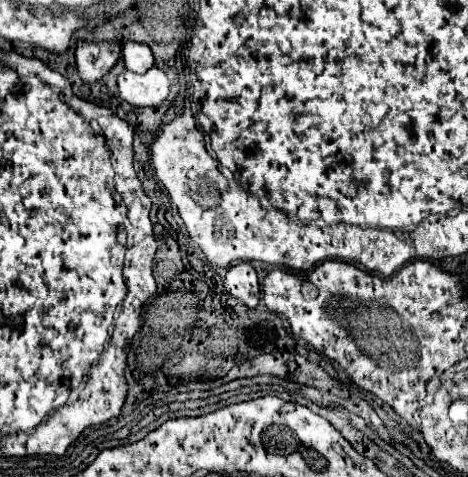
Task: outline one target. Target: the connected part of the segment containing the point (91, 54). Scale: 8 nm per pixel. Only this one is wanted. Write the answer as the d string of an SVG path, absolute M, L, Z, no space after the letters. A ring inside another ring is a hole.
M81 40L77 44L77 70L83 82L101 80L121 58L121 46L117 42L89 42Z

